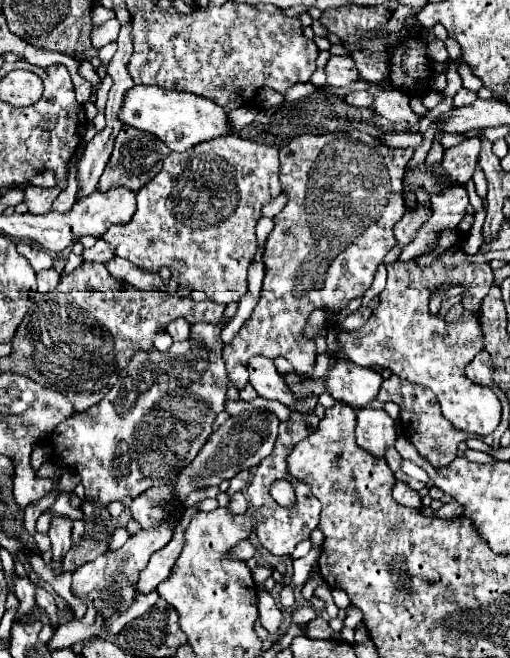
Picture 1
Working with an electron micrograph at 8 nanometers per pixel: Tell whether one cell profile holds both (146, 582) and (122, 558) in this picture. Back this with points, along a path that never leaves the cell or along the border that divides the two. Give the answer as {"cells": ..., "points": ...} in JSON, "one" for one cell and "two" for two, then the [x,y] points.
{"cells":"two","points":[[137,595],[135,583],[138,581],[138,576],[142,570],[146,569],[152,554],[161,550],[173,538],[175,527],[180,523],[180,515]]}

